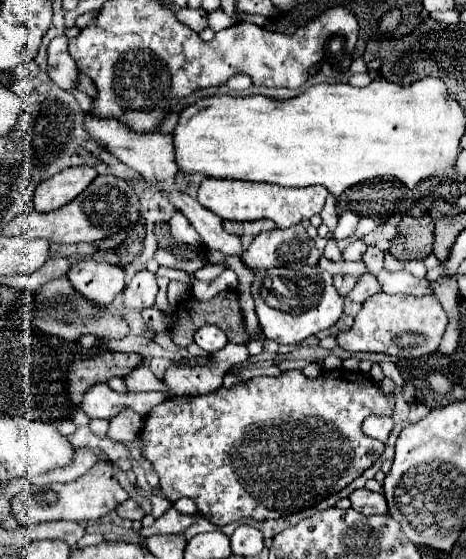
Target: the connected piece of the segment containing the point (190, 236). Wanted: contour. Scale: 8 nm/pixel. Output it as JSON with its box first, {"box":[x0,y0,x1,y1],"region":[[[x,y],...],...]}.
{"box":[169,211,203,247],"region":[[[175,211],[175,215],[169,221],[169,227],[171,227],[171,237],[175,239],[175,243],[193,245],[193,247],[203,245],[203,241],[199,241],[199,233],[195,233],[195,227],[187,221],[183,213]]]}

